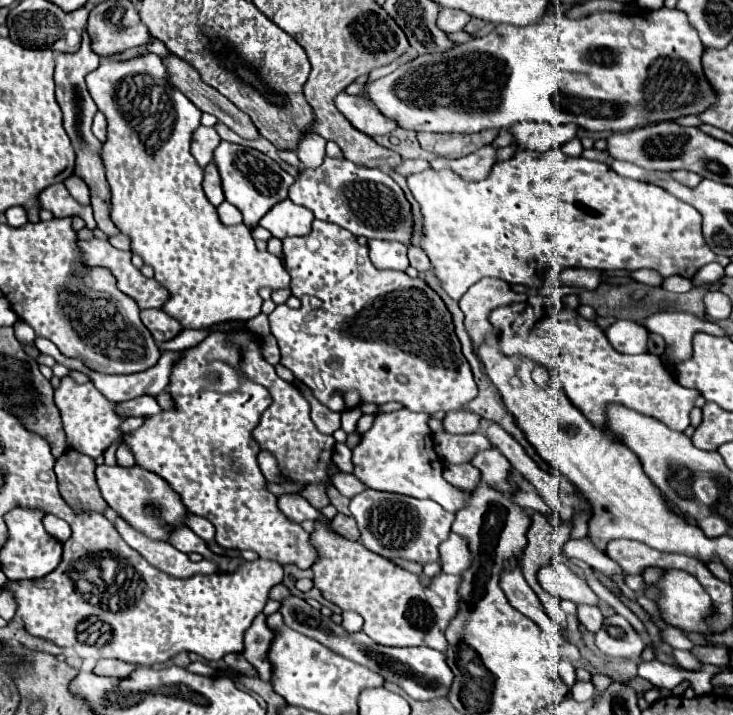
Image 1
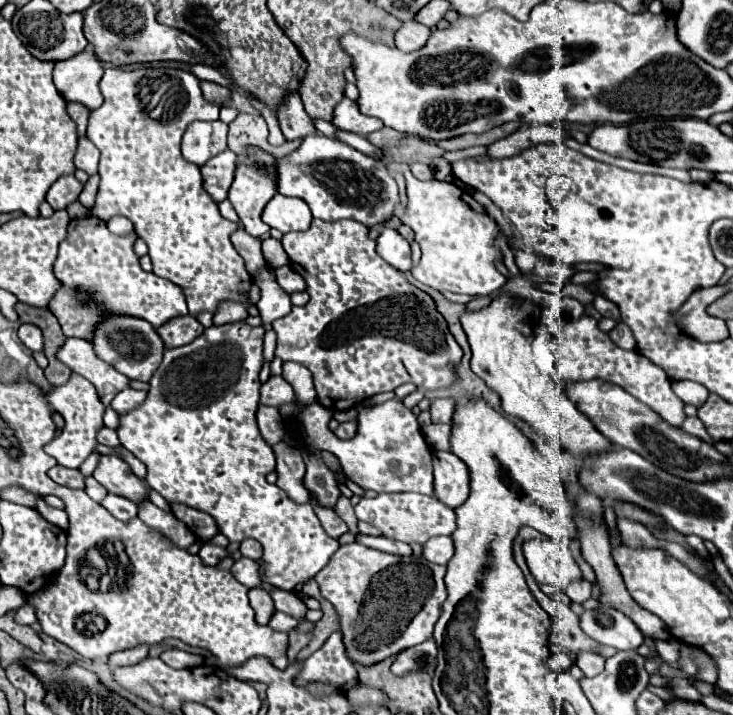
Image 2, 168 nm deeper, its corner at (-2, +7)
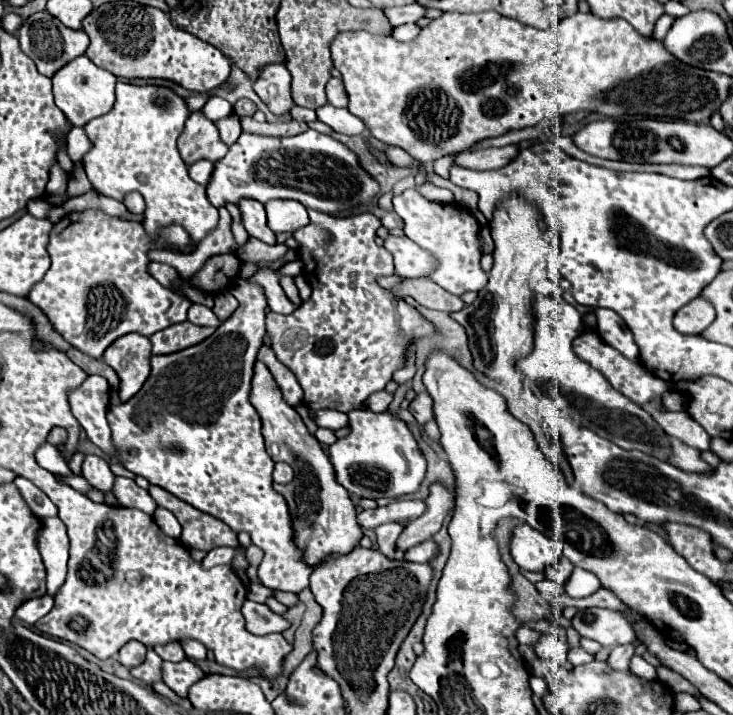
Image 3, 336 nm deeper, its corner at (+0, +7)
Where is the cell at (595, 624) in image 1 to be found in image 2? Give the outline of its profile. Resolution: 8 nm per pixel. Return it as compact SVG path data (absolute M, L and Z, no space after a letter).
M581 579L581 581L573 581L573 585L567 585L565 587L565 593L569 595L569 599L573 603L585 603L589 597L591 597L591 583L587 579Z

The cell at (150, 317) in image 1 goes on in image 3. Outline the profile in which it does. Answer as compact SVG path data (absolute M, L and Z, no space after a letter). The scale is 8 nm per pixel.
M189 321L169 325L167 329L155 333L151 337L153 355L167 355L167 353L187 349L187 347L207 339L213 331L215 331L213 327L199 327L199 325L193 325Z

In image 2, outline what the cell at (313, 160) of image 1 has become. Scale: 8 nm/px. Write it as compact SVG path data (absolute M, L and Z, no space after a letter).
M293 91L287 101L283 101L277 109L275 109L275 117L279 119L279 127L285 135L285 139L297 139L297 137L307 137L307 135L313 135L317 133L313 123L311 123L311 117L305 113L303 109L303 103L301 103L301 97L297 91Z

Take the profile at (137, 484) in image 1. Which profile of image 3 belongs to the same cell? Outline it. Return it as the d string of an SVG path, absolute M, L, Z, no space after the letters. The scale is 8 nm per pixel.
M87 455L83 461L83 477L99 491L109 491L115 485L115 475L103 457Z

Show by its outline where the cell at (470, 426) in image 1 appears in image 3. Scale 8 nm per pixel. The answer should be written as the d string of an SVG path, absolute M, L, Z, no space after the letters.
M421 393L417 395L411 405L409 405L409 411L415 415L417 423L419 425L425 425L427 421L433 421L435 415L433 415L433 399L429 393Z

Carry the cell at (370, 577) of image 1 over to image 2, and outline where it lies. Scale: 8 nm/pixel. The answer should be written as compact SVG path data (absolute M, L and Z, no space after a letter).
M361 543L341 545L329 563L315 575L321 595L335 607L339 617L339 631L343 635L345 653L353 665L375 665L387 657L401 653L401 649L409 649L411 645L419 645L427 641L433 633L433 627L441 613L441 603L447 597L447 589L443 577L447 573L445 565L429 563L415 555L391 555L383 551L369 549Z

